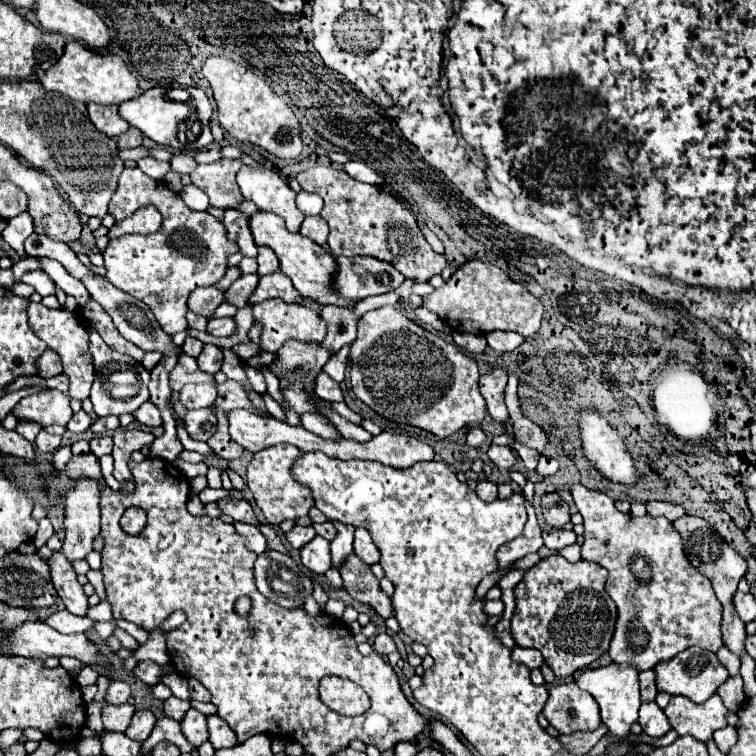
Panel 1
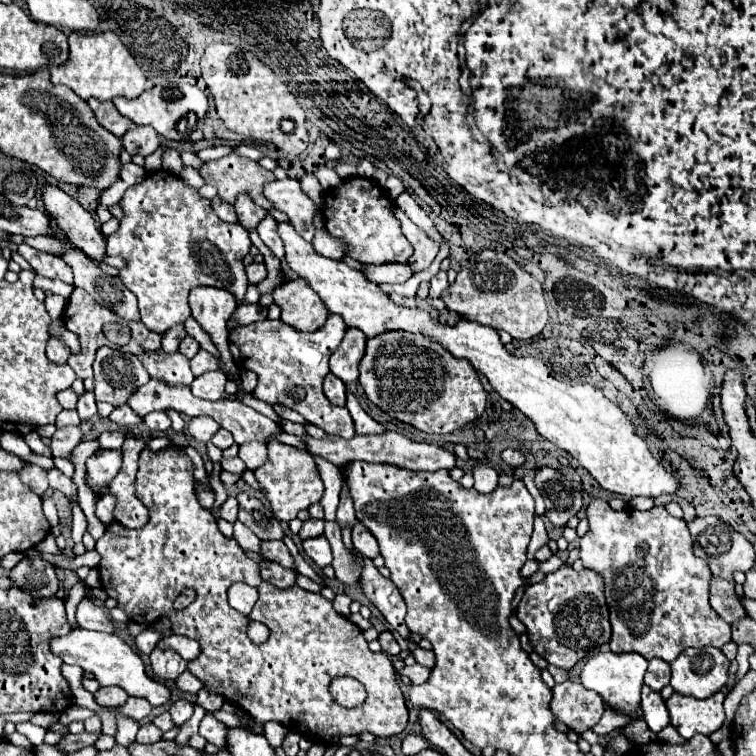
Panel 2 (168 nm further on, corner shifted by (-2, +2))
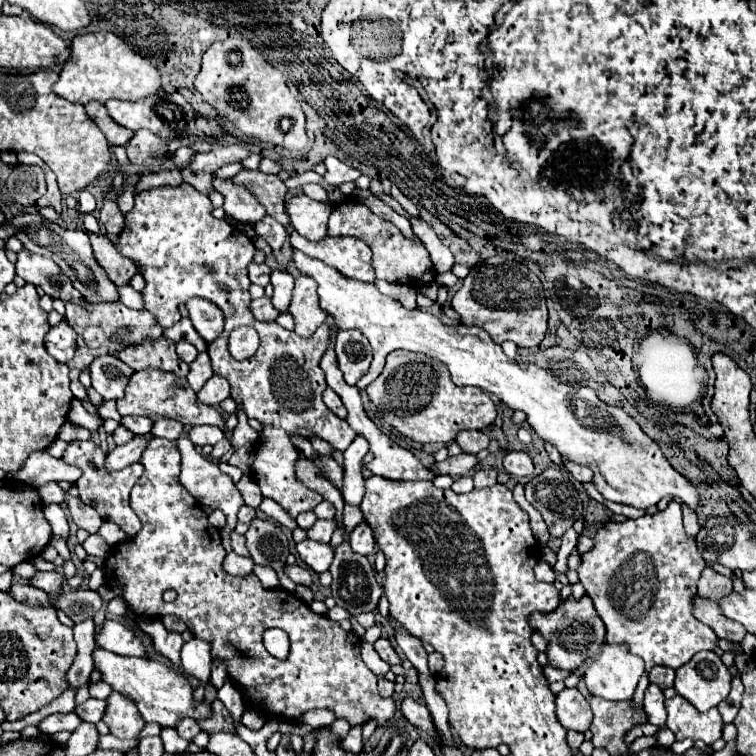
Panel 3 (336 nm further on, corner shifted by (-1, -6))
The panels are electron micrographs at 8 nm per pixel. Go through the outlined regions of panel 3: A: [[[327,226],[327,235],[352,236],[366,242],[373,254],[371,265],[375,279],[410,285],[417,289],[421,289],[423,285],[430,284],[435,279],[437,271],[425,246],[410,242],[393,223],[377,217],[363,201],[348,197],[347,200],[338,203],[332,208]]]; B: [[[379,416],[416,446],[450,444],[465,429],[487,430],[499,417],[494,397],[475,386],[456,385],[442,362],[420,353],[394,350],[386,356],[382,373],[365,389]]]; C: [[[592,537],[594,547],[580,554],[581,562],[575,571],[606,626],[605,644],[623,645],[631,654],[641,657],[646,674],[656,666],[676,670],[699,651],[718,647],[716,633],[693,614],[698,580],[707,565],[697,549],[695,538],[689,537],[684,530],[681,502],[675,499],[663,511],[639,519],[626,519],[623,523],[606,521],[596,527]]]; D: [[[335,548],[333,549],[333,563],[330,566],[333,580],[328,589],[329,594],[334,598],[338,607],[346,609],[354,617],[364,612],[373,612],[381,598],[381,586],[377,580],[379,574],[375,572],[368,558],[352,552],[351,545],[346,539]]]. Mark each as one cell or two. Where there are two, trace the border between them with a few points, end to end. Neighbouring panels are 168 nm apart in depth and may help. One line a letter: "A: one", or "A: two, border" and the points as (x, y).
A: one
B: one
C: one
D: one

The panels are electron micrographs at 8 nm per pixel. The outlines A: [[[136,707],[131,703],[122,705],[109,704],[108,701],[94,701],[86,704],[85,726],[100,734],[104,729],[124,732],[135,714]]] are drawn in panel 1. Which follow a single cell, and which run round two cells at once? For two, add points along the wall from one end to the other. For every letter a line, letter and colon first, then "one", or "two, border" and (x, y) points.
A: two, border (110, 704), (107, 704), (101, 710), (101, 722), (105, 728)

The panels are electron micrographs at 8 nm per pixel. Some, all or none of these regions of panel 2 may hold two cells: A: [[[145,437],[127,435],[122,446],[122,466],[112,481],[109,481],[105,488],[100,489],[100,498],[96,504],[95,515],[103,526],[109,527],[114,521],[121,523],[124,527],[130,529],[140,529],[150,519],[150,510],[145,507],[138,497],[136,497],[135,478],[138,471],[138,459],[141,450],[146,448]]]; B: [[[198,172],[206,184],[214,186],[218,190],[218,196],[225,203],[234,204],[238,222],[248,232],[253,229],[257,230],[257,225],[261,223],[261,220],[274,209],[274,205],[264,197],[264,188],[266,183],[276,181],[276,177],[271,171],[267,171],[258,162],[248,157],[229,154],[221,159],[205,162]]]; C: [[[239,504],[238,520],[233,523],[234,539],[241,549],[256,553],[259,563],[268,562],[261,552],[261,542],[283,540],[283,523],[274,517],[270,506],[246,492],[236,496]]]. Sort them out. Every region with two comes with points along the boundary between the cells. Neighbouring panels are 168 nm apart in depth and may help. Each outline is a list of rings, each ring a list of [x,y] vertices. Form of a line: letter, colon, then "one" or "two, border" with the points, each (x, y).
A: two, border (100, 496), (110, 493), (114, 497), (113, 518), (115, 520)
B: two, border (234, 204), (236, 196), (240, 192), (245, 191), (255, 203), (268, 211)
C: two, border (238, 520), (250, 530), (262, 541)

